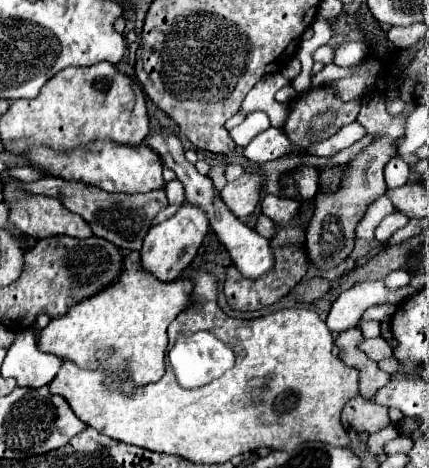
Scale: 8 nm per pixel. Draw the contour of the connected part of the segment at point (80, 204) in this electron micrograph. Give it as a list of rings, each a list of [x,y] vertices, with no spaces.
[[[42,177],[40,181],[26,183],[24,187],[30,193],[58,197],[60,203],[66,209],[84,217],[84,221],[92,227],[94,235],[100,235],[100,237],[108,239],[110,243],[116,243],[122,249],[134,249],[134,251],[142,249],[144,233],[150,229],[152,219],[160,213],[160,207],[164,207],[164,203],[168,203],[164,189],[138,193],[138,195],[106,193],[106,191],[100,191],[98,187],[94,187],[94,185],[82,183],[82,181],[78,181],[78,183],[76,181],[66,181],[62,177]]]

